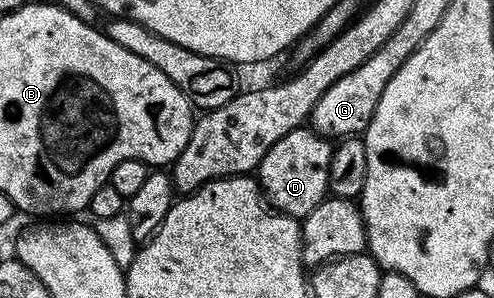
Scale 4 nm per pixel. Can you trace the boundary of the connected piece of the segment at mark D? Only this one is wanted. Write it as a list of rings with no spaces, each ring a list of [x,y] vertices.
[[[302,126],[283,134],[257,167],[261,191],[266,200],[278,212],[286,216],[304,218],[327,199],[329,192],[329,167],[333,157],[334,145],[326,137],[313,131],[312,127]]]

